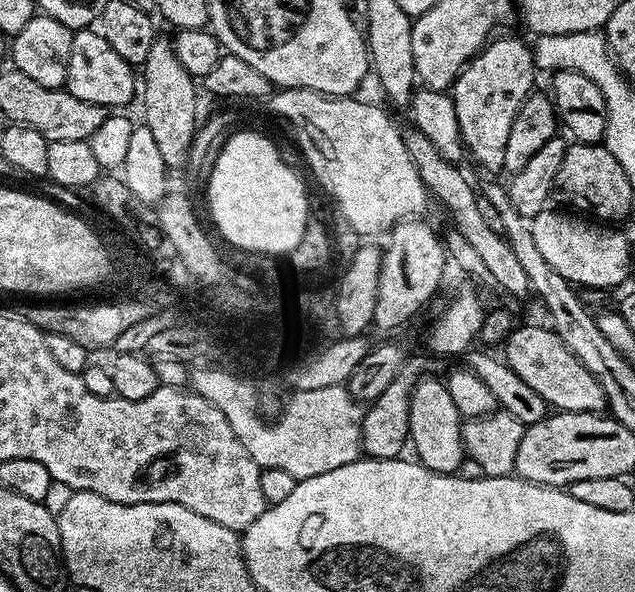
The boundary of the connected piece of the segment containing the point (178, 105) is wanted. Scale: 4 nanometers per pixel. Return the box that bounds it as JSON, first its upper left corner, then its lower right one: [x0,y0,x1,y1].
[142,36,198,172]

